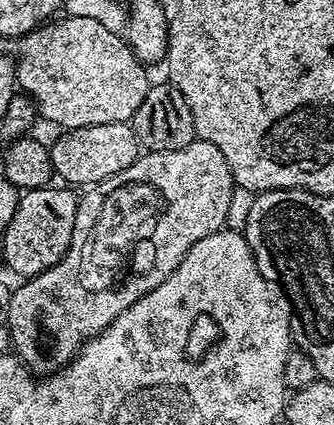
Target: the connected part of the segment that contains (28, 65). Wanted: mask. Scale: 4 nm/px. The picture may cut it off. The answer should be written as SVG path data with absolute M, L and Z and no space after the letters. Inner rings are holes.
M62 16L57 20L47 21L37 30L17 39L16 46L16 82L21 93L33 100L37 113L42 118L46 117L48 121L62 126L58 128L66 132L96 124L130 122L136 108L144 104L144 96L148 96L152 85L152 79L146 75L147 67L132 52L125 37L116 32L108 32L104 24L88 20L85 16Z

